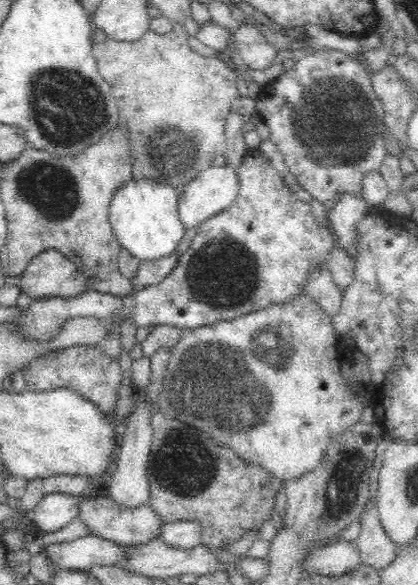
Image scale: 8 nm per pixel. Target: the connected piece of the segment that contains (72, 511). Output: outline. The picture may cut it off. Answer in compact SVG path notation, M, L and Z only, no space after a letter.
M45 493L30 515L32 523L44 533L65 528L82 511L82 498L70 493Z

